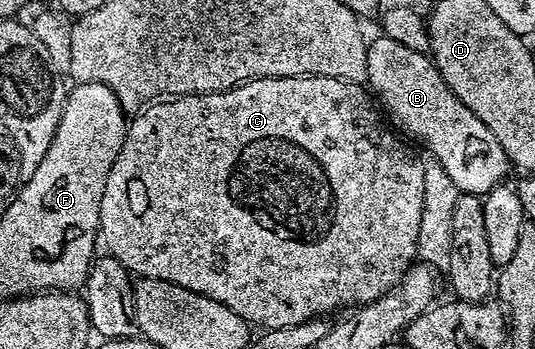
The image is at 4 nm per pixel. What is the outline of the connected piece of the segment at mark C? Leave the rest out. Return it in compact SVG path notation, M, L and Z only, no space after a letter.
M312 74L250 78L248 82L240 82L228 90L167 96L144 105L128 121L125 144L121 144L121 152L117 152L113 168L109 168L109 180L105 180L99 233L102 245L107 245L106 253L117 259L132 275L165 280L201 296L209 296L225 304L225 308L233 308L233 312L237 312L237 316L241 316L252 327L263 330L289 328L293 324L331 316L334 310L342 306L358 308L385 296L398 286L417 258L421 200L425 197L425 168L424 159L418 158L398 138L400 135L389 125L376 99L363 89L358 82Z

